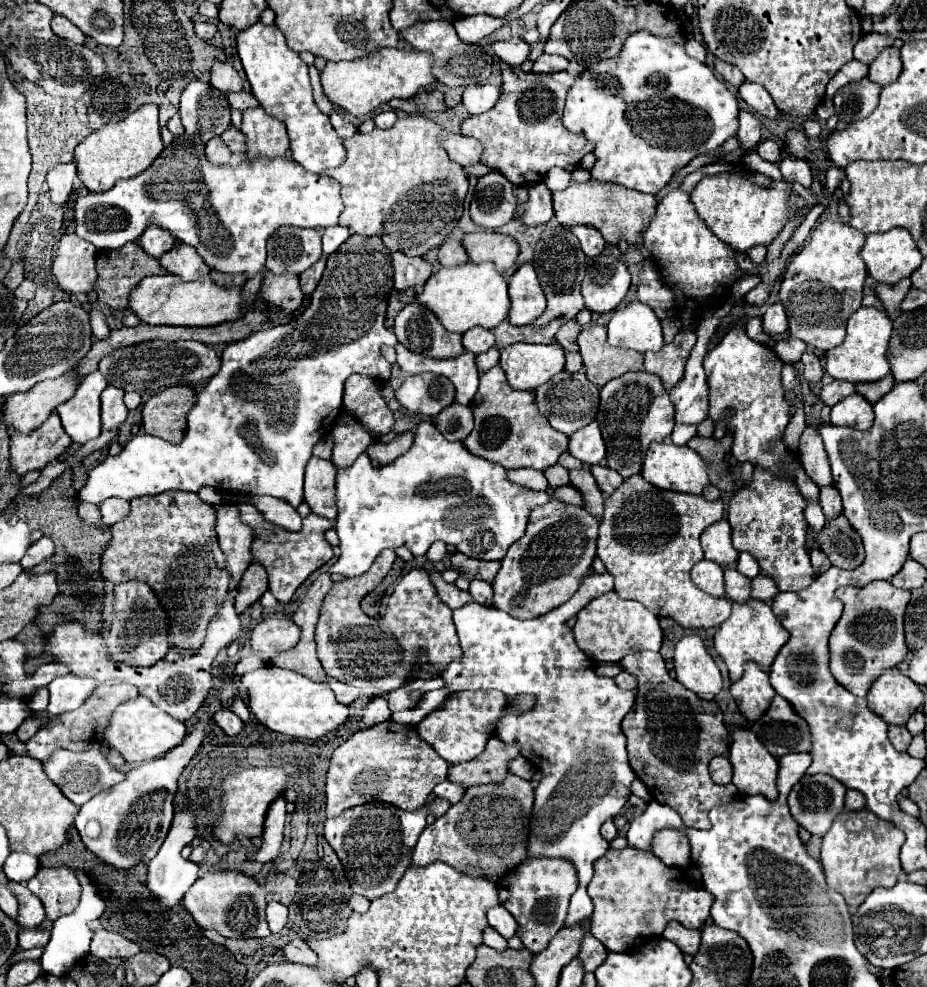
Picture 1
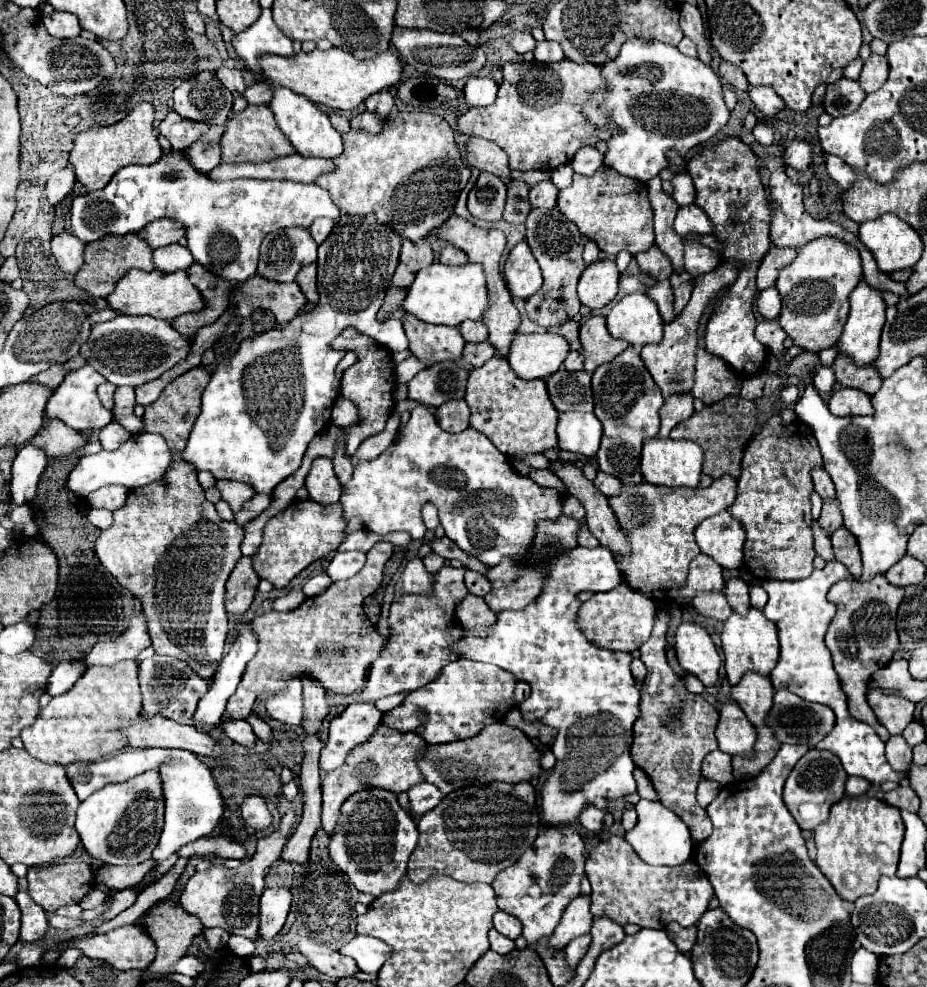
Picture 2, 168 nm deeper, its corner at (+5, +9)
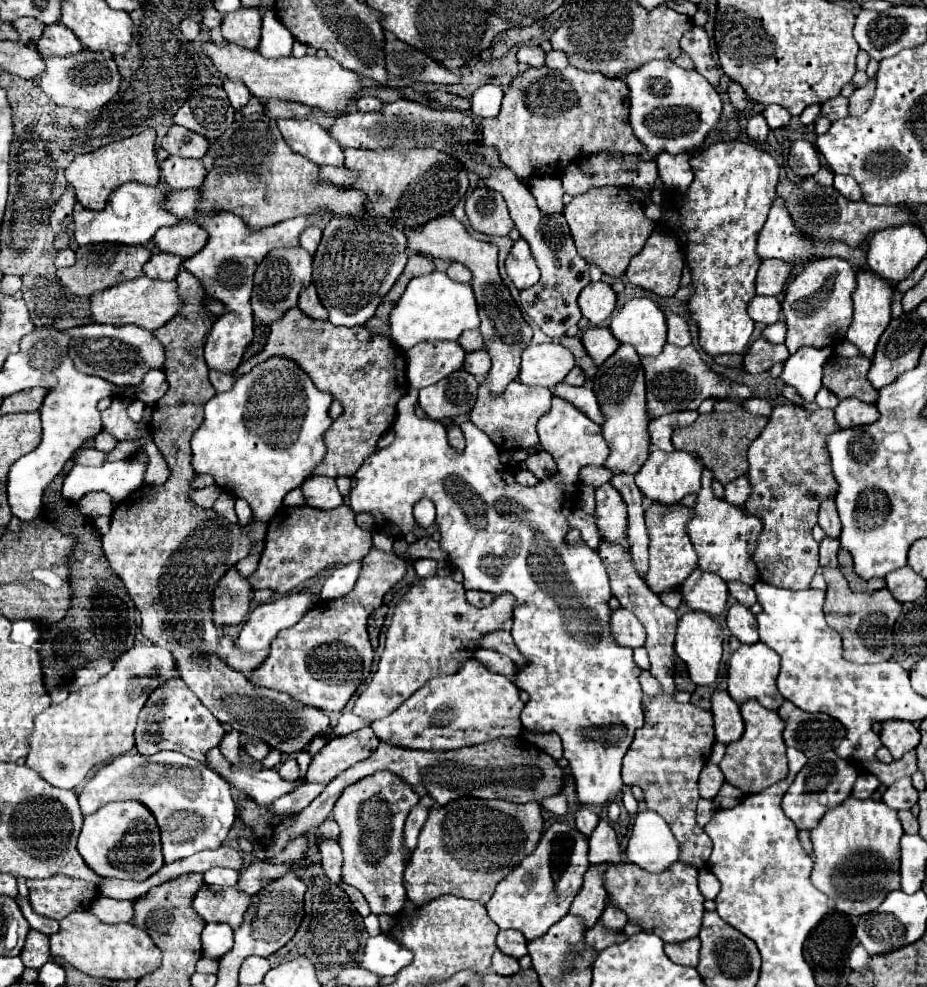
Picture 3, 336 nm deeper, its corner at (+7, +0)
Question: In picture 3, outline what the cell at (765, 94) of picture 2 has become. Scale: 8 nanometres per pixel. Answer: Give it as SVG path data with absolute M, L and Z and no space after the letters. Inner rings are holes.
M777 104L767 106L765 112L763 112L763 116L767 118L767 124L769 124L771 128L783 128L783 126L789 124L789 118L791 118L791 114L789 114L785 108L777 106Z

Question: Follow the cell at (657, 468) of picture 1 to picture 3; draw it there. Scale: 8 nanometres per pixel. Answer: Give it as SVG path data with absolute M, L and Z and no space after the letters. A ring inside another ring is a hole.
M651 450L647 462L641 466L641 470L635 476L635 482L643 496L647 496L653 502L659 504L677 504L685 494L697 494L701 490L701 470L703 466L699 460L695 460L693 454L689 452L663 452L663 450Z

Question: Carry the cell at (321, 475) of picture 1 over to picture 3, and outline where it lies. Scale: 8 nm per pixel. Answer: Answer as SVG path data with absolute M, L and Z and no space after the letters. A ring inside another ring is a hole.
M311 476L303 482L301 486L305 504L311 508L321 508L321 510L331 510L343 504L343 496L339 494L335 480L327 476Z

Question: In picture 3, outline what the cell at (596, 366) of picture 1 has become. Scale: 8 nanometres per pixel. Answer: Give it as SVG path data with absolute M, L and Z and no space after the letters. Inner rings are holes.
M597 326L597 328L589 328L583 332L583 338L581 338L587 354L595 360L595 364L603 364L617 348L619 348L619 342L617 338L611 334L609 328L603 328L603 326Z

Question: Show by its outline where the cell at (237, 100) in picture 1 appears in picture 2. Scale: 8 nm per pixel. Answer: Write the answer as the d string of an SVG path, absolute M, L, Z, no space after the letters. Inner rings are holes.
M251 83L243 97L247 99L247 103L269 103L271 101L271 89L265 85L265 83Z

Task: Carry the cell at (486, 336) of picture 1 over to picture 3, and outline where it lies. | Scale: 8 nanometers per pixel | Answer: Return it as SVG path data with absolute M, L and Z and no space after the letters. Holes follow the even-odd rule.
M467 330L461 334L461 338L457 340L465 352L475 352L475 350L483 350L483 338L479 330Z

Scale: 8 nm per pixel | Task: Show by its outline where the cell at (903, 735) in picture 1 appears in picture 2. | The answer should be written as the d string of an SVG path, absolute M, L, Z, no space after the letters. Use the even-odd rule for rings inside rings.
M891 735L887 741L887 759L895 769L903 769L911 761L911 747L903 741L903 735Z

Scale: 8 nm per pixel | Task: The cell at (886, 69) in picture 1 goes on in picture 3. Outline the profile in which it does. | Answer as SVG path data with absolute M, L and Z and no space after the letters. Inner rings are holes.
M869 80L867 86L857 88L853 92L853 96L849 98L849 114L851 116L861 116L869 108L871 98L873 98L873 92L875 92L875 80Z

